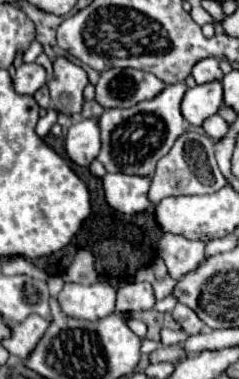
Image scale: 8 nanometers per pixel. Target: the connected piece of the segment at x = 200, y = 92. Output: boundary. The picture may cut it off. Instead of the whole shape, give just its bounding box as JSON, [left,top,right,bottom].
[181,80,223,126]

